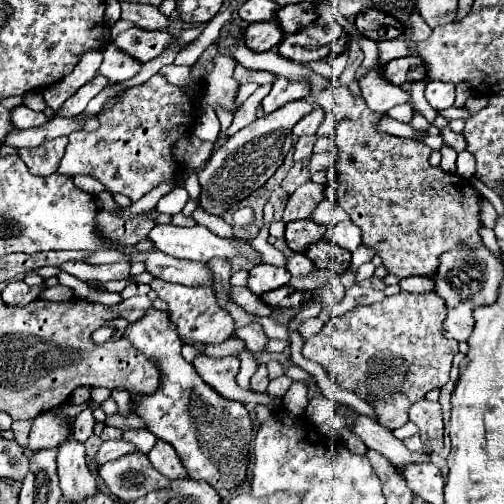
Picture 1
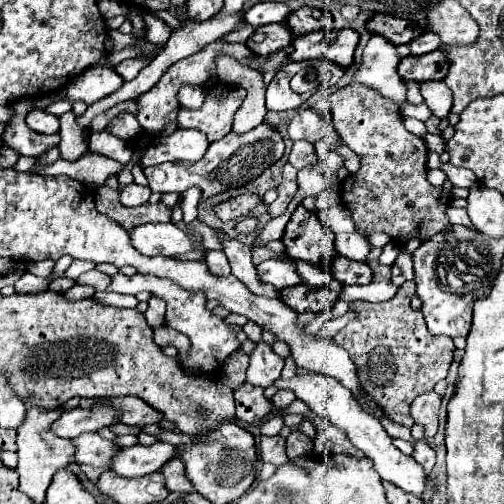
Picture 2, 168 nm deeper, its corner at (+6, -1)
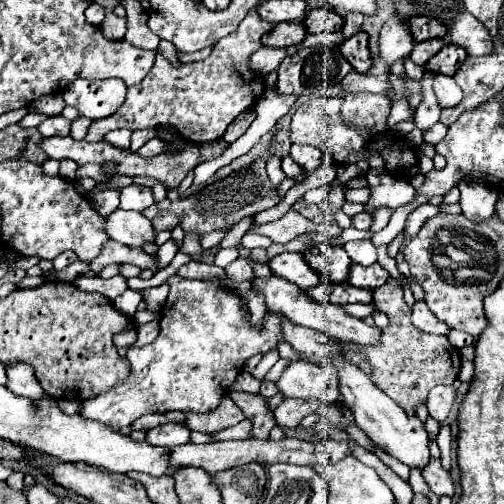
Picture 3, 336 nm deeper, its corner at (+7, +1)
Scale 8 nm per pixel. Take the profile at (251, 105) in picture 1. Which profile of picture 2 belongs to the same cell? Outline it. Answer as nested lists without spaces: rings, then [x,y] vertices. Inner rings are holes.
[[[178,127],[172,135],[154,139],[154,143],[146,151],[146,157],[142,157],[142,167],[166,163],[166,161],[196,163],[204,157],[206,149],[208,149],[208,141],[198,129]]]

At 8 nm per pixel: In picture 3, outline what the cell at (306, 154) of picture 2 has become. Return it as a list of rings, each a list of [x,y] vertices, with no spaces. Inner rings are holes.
[[[291,145],[291,157],[295,163],[299,163],[305,171],[315,171],[321,165],[323,153],[317,147],[311,145]]]

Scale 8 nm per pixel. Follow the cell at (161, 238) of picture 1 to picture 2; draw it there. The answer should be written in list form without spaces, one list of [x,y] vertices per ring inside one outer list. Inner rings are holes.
[[[146,223],[142,227],[134,227],[130,231],[130,239],[134,241],[134,247],[142,255],[162,255],[162,257],[176,257],[184,255],[188,251],[200,251],[206,253],[206,247],[202,241],[194,241],[192,235],[178,229],[172,223]]]

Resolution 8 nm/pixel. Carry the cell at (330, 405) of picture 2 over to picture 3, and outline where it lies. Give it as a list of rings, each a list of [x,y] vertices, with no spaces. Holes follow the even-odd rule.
[[[293,361],[281,373],[277,387],[283,397],[297,399],[321,399],[321,393],[327,389],[331,373],[317,363]]]

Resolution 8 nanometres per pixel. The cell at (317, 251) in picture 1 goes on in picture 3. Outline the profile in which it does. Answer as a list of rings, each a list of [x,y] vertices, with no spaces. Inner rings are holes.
[[[379,263],[369,265],[369,267],[351,265],[351,271],[349,271],[349,283],[363,289],[377,289],[385,285],[387,279],[389,279],[389,273]]]

